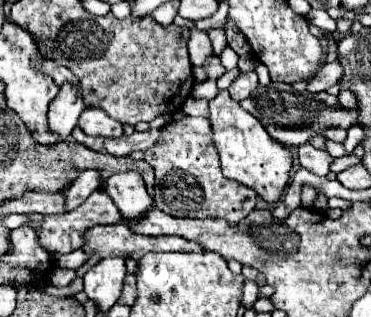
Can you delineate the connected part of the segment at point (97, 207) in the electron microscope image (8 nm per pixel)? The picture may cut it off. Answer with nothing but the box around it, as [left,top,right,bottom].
[30,190,122,254]

